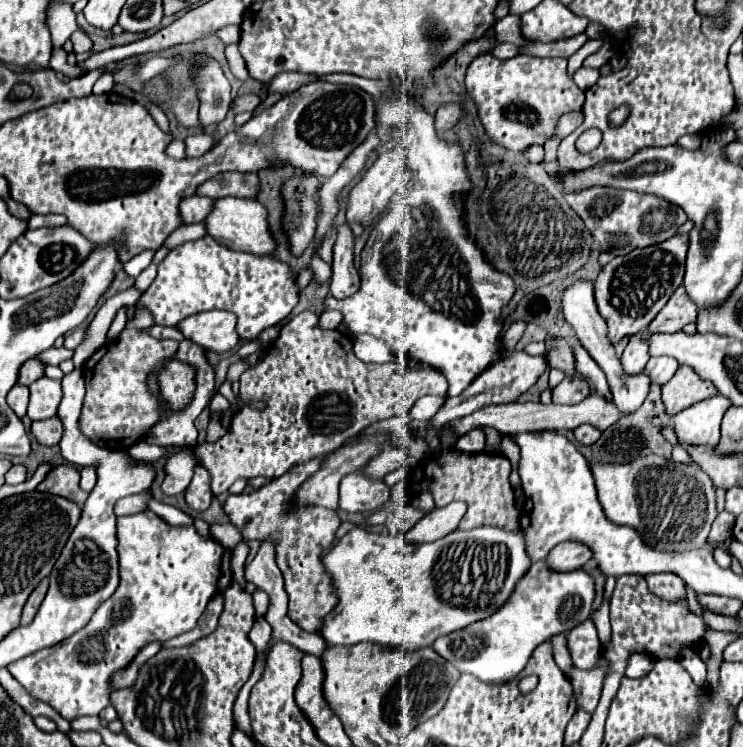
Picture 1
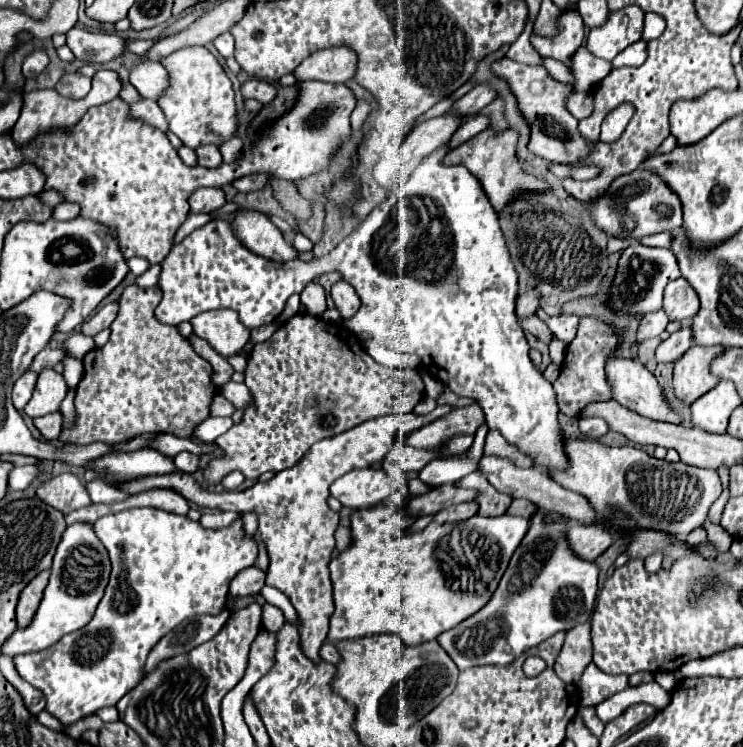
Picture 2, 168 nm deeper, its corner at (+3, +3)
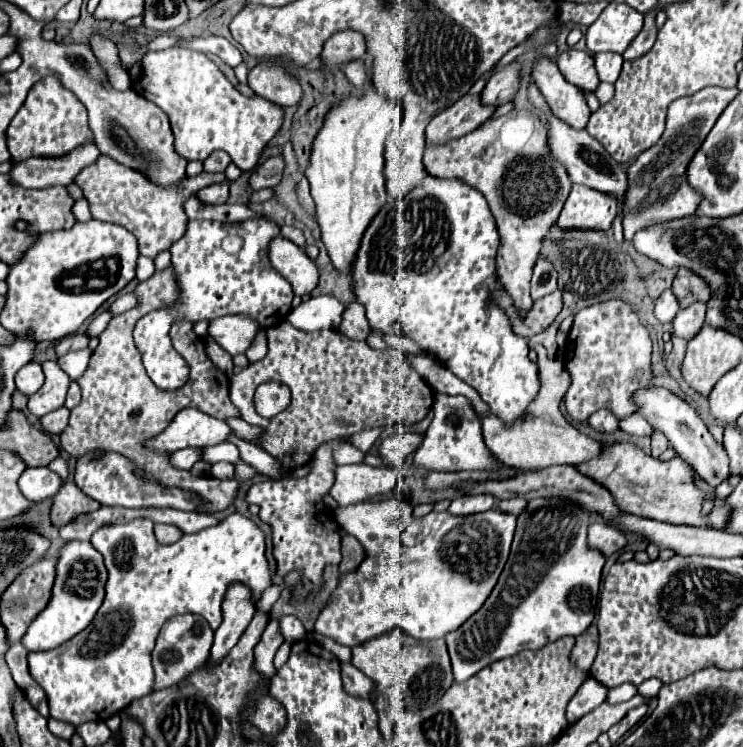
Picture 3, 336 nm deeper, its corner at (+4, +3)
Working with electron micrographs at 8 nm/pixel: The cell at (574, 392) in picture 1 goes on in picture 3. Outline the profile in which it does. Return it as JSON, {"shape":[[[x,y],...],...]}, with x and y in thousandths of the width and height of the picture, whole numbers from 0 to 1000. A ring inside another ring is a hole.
{"shape":[[[836,402],[798,407],[774,420],[771,439],[760,461],[760,493],[769,501],[766,522],[760,525],[763,554],[774,565],[787,565],[798,552],[817,546],[833,562],[849,557],[852,522],[876,517],[876,452],[868,434]]]}

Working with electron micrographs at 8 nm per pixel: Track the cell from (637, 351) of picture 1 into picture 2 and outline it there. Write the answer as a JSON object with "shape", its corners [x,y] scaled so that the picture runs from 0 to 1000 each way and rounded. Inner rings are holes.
{"shape":[[[888,412],[883,415],[880,420],[869,420],[861,431],[861,439],[859,439],[859,458],[864,458],[867,452],[880,452],[880,450],[888,450],[899,434],[899,423],[896,418]]]}

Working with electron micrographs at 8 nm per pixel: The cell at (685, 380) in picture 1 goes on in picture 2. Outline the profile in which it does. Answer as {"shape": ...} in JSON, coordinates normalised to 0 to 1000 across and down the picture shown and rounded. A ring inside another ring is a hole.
{"shape":[[[931,463],[907,490],[907,522],[915,535],[931,541],[961,519],[969,506],[956,501],[956,485],[974,469],[974,463]]]}

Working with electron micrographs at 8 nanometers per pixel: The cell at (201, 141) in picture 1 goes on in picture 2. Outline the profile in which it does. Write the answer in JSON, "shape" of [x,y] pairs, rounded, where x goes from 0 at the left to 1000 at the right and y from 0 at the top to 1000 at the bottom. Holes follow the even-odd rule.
{"shape":[[[269,195],[264,206],[266,206],[266,220],[275,225],[293,225],[299,220],[299,206],[291,195]]]}

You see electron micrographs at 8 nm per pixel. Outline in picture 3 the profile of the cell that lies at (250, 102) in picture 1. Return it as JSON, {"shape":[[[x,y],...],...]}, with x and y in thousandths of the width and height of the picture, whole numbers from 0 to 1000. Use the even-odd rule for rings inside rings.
{"shape":[[[354,83],[346,86],[341,94],[335,94],[332,112],[346,129],[373,142],[397,142],[408,129],[402,110],[392,104],[370,83]]]}

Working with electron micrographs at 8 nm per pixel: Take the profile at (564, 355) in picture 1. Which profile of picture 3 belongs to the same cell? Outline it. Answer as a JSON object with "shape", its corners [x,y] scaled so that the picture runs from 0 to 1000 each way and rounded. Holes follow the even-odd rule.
{"shape":[[[688,147],[674,158],[653,163],[647,171],[618,187],[599,190],[594,195],[575,195],[569,220],[572,228],[588,238],[620,238],[650,257],[674,316],[669,367],[682,394],[690,399],[693,415],[701,423],[709,420],[717,410],[712,375],[723,348],[723,335],[728,332],[728,319],[734,319],[736,305],[750,295],[769,254],[760,225],[750,212],[744,212],[744,206],[739,206],[736,169],[709,147]]]}

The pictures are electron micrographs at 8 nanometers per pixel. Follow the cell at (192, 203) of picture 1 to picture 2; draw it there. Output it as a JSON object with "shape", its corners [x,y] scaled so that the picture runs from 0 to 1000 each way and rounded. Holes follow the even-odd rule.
{"shape":[[[269,252],[256,262],[256,284],[288,284],[304,273],[296,252]]]}

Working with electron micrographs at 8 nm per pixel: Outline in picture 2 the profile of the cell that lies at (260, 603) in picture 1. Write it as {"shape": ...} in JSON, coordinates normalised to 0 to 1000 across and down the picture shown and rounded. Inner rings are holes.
{"shape":[[[358,809],[358,811],[353,814],[353,833],[355,833],[355,838],[358,838],[366,849],[371,849],[371,846],[385,835],[380,817],[371,814],[371,811],[366,811],[366,809]]]}

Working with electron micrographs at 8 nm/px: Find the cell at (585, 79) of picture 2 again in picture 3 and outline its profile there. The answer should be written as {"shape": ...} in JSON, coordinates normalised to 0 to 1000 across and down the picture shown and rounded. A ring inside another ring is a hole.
{"shape":[[[822,70],[801,72],[798,80],[801,80],[801,91],[803,91],[803,99],[806,99],[809,110],[822,110],[825,112],[833,104],[836,86],[838,86],[836,72],[822,72]]]}

